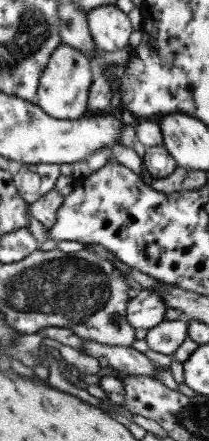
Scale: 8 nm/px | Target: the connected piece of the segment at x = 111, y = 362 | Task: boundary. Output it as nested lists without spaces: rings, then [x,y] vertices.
[[[82,339],[81,351],[91,357],[106,357],[109,370],[121,376],[130,374],[154,378],[154,362],[149,360],[143,352],[131,346],[103,345],[90,339]]]

